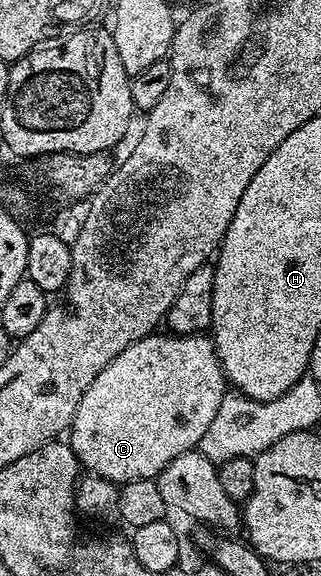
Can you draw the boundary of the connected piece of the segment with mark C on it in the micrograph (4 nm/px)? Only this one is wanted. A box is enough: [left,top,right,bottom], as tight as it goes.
[69,333,229,485]

